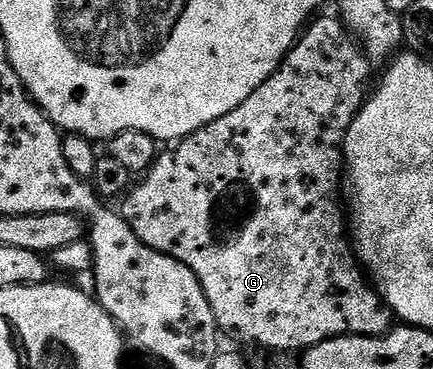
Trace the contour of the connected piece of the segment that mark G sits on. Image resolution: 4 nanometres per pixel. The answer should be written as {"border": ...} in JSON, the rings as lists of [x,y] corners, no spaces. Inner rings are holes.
{"border":[[[322,17],[311,20],[304,32],[299,36],[295,46],[282,61],[281,67],[236,111],[208,123],[192,135],[183,137],[173,146],[174,153],[159,152],[154,166],[146,170],[144,179],[133,186],[125,194],[120,206],[122,218],[136,231],[136,235],[148,247],[174,257],[184,263],[196,275],[208,303],[212,307],[212,315],[216,315],[216,323],[223,334],[238,333],[242,341],[251,341],[254,345],[263,345],[266,349],[279,349],[282,353],[294,353],[319,345],[329,337],[380,337],[389,333],[392,328],[392,314],[385,301],[373,284],[368,283],[348,236],[348,221],[343,216],[344,209],[340,201],[340,186],[344,181],[344,149],[346,136],[364,104],[368,93],[366,80],[370,77],[371,58],[366,56],[363,42],[348,28],[345,20],[334,17]]]}

